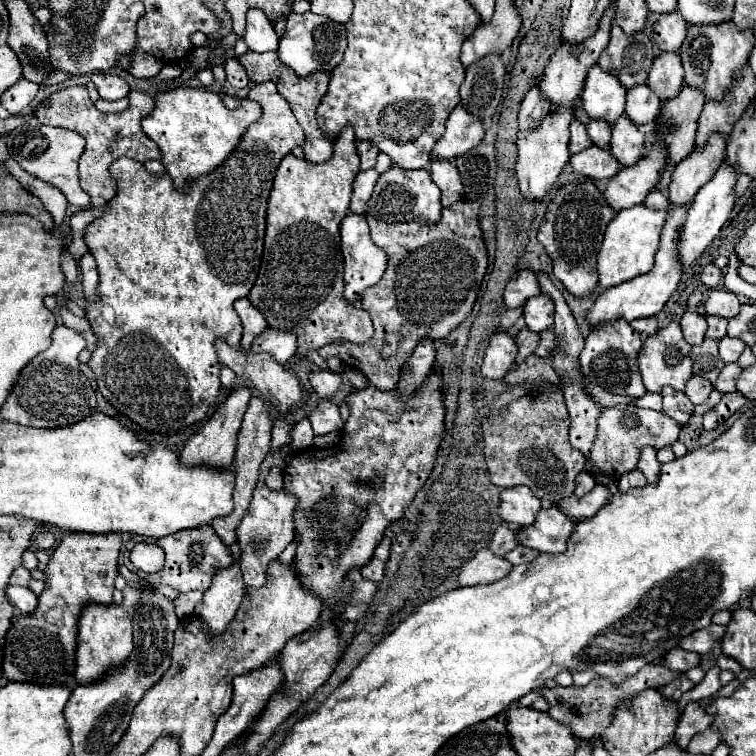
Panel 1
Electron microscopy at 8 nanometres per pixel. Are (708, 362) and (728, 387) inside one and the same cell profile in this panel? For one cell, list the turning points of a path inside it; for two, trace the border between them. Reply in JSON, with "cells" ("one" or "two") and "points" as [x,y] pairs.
{"cells":"two","points":[[713,382],[718,378],[719,372],[725,364]]}

